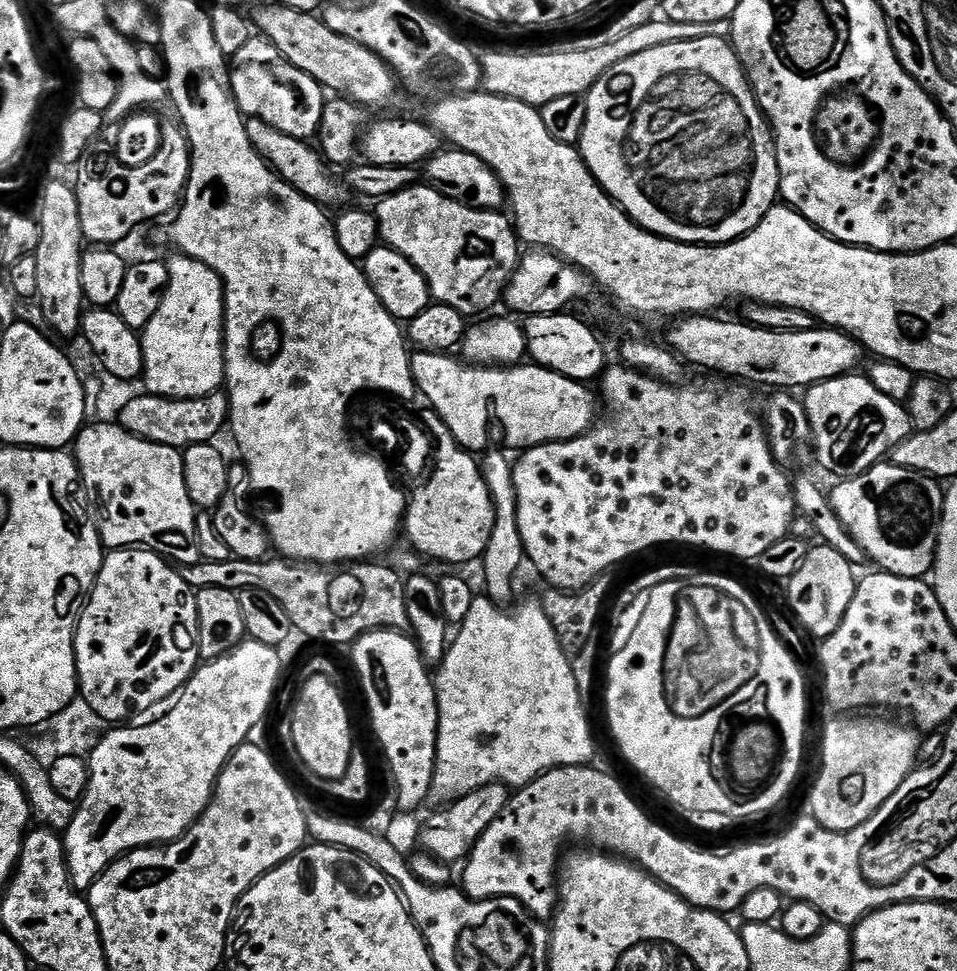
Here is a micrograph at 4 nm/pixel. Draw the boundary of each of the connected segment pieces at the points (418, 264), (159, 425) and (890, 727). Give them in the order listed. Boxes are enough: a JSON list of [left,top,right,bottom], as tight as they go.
[[375,183,522,318],[120,391,230,450],[810,719,921,832]]

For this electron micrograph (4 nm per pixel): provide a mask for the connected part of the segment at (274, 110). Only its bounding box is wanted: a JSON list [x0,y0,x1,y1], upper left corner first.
[230,38,326,141]

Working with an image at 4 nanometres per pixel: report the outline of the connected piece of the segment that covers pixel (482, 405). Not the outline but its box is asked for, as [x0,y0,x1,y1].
[411,350,598,454]

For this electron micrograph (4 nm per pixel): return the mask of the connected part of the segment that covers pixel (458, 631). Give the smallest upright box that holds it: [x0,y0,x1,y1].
[429,594,596,806]

